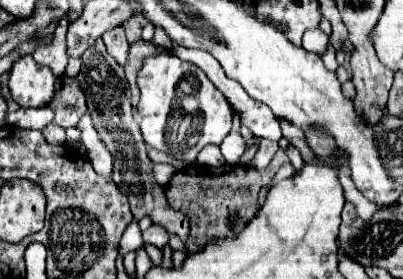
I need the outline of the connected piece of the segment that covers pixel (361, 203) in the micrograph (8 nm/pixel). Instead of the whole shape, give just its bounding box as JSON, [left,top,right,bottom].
[339,166,379,220]

